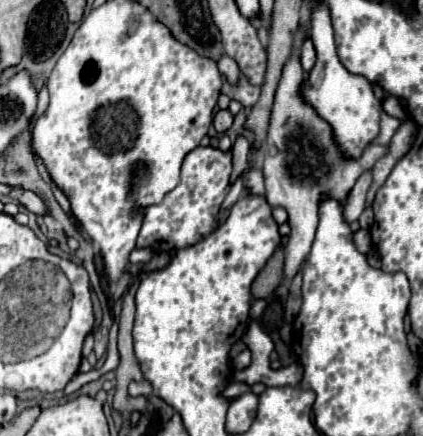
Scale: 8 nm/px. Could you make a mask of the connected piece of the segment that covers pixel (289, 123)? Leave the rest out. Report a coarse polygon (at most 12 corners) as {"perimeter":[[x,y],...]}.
{"perimeter":[[294,53],[264,145],[266,199],[288,213],[288,279],[310,253],[318,199],[346,201],[388,153],[342,159],[330,125],[300,97]]}

